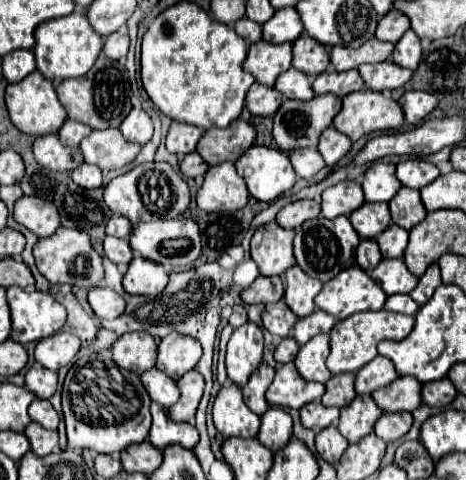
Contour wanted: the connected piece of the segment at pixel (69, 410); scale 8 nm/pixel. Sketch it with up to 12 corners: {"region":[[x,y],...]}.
{"region":[[82,356],[68,370],[68,446],[142,442],[152,400],[138,374]]}

